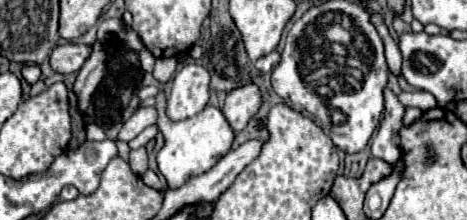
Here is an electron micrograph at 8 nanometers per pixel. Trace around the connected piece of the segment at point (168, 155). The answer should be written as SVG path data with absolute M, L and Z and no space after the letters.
M163 91L158 92L155 99L155 107L159 115L157 126L165 140L164 146L156 156L158 169L168 180L170 188L180 188L190 178L194 178L202 172L208 172L230 150L230 144L234 142L234 130L226 122L220 108L206 106L194 118L188 118L188 120L182 120L182 122L172 122L165 112L165 93Z

